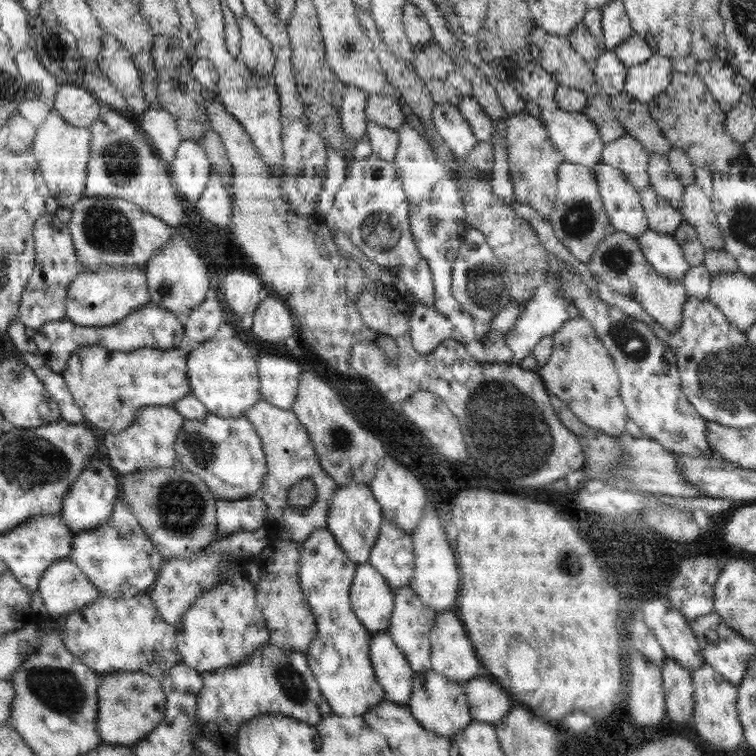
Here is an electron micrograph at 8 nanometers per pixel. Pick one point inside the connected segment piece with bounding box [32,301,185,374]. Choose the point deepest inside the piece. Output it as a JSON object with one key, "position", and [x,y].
{"position":[152,326]}

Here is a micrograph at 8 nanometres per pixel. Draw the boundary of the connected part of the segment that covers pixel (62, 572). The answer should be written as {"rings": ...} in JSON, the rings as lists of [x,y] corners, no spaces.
{"rings":[[[69,559],[53,562],[40,577],[37,591],[52,618],[81,609],[101,595],[88,577]]]}

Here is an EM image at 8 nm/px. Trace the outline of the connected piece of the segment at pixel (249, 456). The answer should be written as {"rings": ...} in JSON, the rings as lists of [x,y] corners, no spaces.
{"rings":[[[208,413],[202,420],[185,420],[176,435],[174,452],[177,460],[174,468],[196,474],[217,499],[235,501],[254,497],[259,494],[263,481],[267,478],[267,462],[260,437],[246,417],[222,418],[220,415]]]}

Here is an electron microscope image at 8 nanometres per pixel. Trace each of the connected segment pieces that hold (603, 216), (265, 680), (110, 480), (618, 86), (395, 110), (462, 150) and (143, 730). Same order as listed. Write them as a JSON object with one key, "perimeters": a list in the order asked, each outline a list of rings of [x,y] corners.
{"perimeters":[[[[564,162],[556,174],[556,203],[548,222],[551,224],[556,238],[580,262],[587,263],[597,244],[604,241],[615,229],[610,225],[608,216],[599,196],[593,170],[581,165]]],[[[270,642],[254,652],[248,661],[212,673],[204,673],[200,675],[200,678],[202,678],[203,687],[198,696],[198,705],[196,705],[197,730],[226,750],[235,750],[237,731],[245,722],[257,716],[288,716],[318,728],[318,724],[332,714],[330,705],[321,694],[319,684],[308,666],[305,654],[299,651],[284,651]]],[[[100,453],[91,457],[91,464],[85,468],[80,476],[69,486],[64,495],[61,517],[66,526],[73,532],[96,529],[112,516],[113,503],[120,495],[120,484],[118,478],[113,476],[112,468]]],[[[604,50],[600,53],[593,68],[593,75],[599,91],[610,98],[623,92],[626,67],[618,60],[614,51]]],[[[371,94],[367,97],[365,117],[367,122],[375,122],[396,131],[405,123],[402,107],[383,94]]],[[[435,103],[432,118],[438,134],[452,151],[452,155],[458,160],[465,160],[478,140],[457,105]]],[[[142,671],[101,676],[97,688],[97,729],[102,743],[132,748],[164,718],[166,698],[161,682]]]]}

